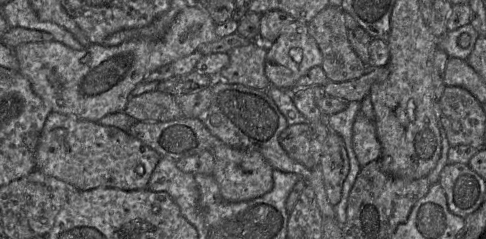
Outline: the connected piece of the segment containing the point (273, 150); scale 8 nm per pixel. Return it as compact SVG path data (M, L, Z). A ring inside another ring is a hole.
M218 78L210 87L212 101L202 116L202 121L215 137L230 147L260 152L273 169L296 173L306 180L309 179L312 170L292 159L280 144L280 134L289 124L267 90L232 84Z

